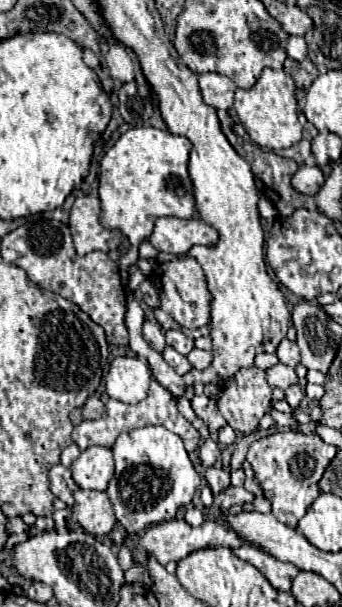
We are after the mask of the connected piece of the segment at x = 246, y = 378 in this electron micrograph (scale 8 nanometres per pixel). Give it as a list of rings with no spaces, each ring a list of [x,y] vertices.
[[[241,369],[235,379],[221,385],[221,397],[217,401],[219,411],[227,423],[241,433],[253,433],[259,427],[271,403],[271,387],[263,369]]]

